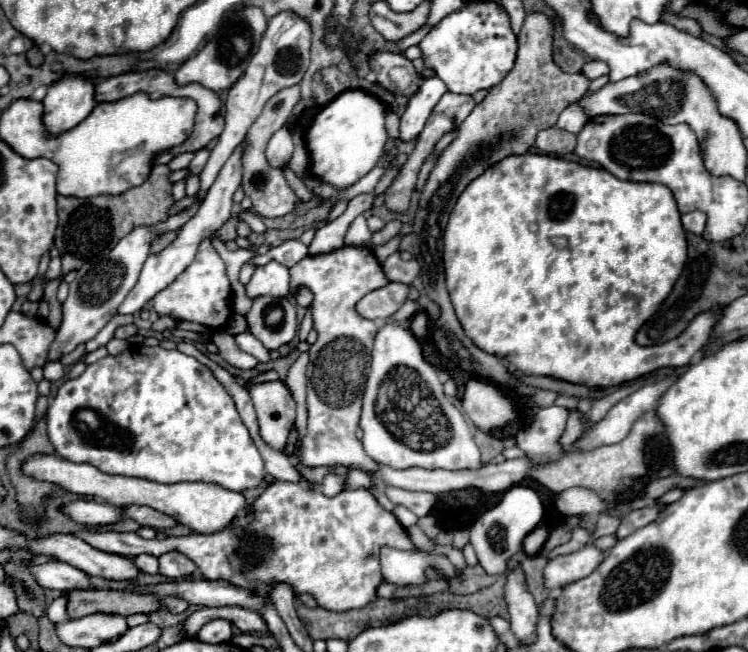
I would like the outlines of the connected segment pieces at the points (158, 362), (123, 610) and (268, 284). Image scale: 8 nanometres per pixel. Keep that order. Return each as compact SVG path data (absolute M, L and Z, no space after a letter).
M137 346L133 350L127 350L119 356L105 356L101 360L97 360L95 364L89 364L87 370L73 380L67 380L57 396L53 398L53 402L49 404L47 410L47 432L49 432L49 440L55 446L57 454L69 462L83 462L83 464L91 464L95 468L99 468L101 472L107 474L123 474L123 476L139 476L139 478L147 478L147 480L155 480L161 484L175 484L175 482L215 482L223 488L229 490L237 490L243 492L247 488L255 488L263 482L265 478L265 466L263 466L263 458L257 452L255 442L251 440L245 424L241 422L237 410L235 410L235 402L233 398L227 394L227 390L215 380L213 372L203 366L199 360L181 354L179 350L165 350L163 346Z
M73 590L69 592L67 612L71 618L83 618L95 612L107 614L137 614L157 612L161 608L159 598L153 594L133 594L127 590Z
M271 260L269 264L257 268L253 272L251 282L247 284L247 296L257 298L257 296L273 296L281 298L289 294L289 268Z

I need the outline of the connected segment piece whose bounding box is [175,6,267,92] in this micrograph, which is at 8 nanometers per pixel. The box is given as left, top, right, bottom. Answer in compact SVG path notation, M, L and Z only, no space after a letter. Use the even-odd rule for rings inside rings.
M241 6L233 12L229 12L225 18L219 34L215 34L193 58L185 60L179 70L175 72L177 84L189 84L189 82L199 82L205 88L211 88L215 92L221 92L225 88L231 88L233 82L245 72L249 60L259 48L259 42L267 30L267 16L263 14L261 8L257 6ZM235 16L235 18L233 18Z

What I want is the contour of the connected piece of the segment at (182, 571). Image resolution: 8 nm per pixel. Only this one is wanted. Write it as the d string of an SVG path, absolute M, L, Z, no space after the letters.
M171 550L169 554L161 554L159 556L159 574L179 580L185 576L191 576L197 570L197 566L193 564L193 560L189 560L185 554Z

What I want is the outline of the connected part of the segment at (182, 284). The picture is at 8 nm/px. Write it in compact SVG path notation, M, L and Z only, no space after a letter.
M205 240L197 250L195 262L173 284L169 284L153 298L153 308L157 314L165 314L175 320L189 320L203 324L209 330L221 330L229 326L227 322L231 320L233 314L229 298L231 298L231 284L227 278L225 262L219 258L211 242Z

